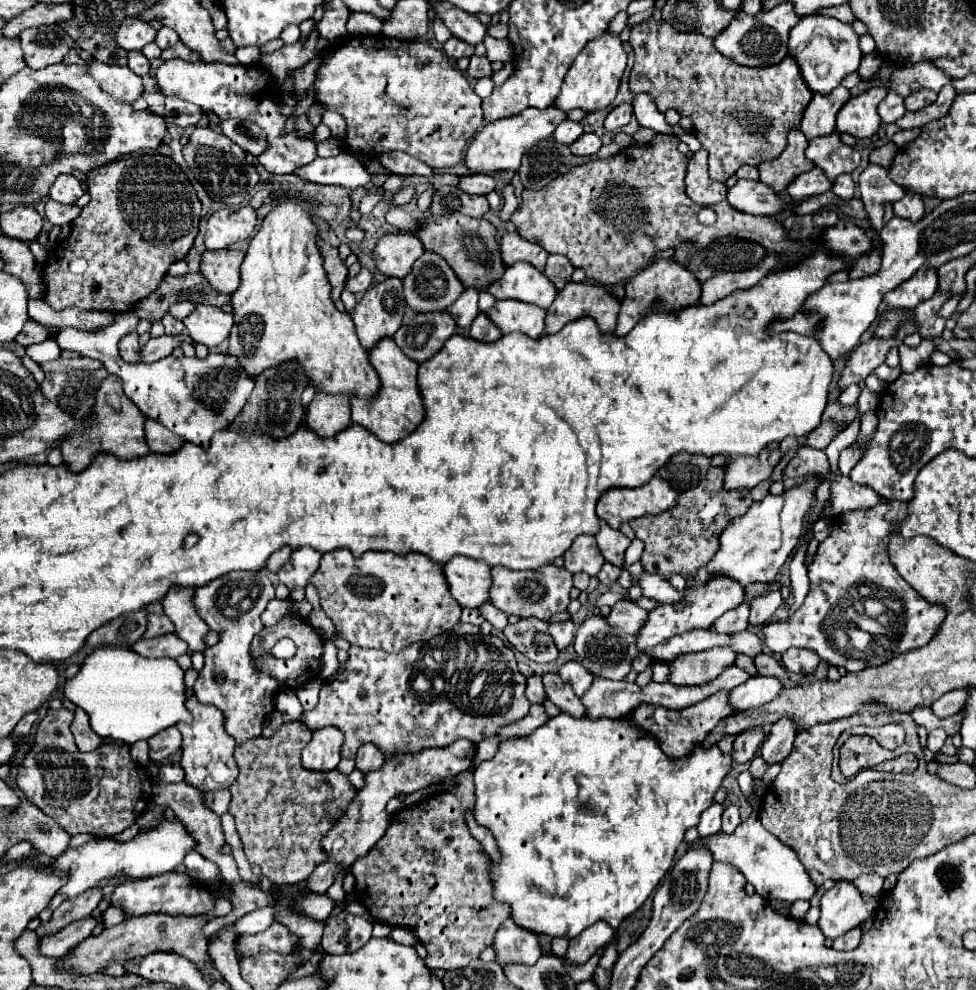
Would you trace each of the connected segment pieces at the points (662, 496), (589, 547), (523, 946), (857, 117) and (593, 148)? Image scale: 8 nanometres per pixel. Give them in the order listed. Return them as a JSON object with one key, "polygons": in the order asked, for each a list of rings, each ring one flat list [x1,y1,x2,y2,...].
{"polygons":[[[653,478,639,488,611,488,607,490,597,504,597,514,601,520,619,528,623,522,645,514,665,512,673,508,681,492,665,484,663,478]],[[577,536,577,540,565,552,565,568,573,574,587,572,589,576,597,576,603,562,605,558,597,548,595,536]],[[511,918,503,922,495,936,495,952,497,952,497,964,535,964,539,956,543,954,539,936,535,932,527,932,525,928,519,928]],[[869,88,867,92,851,98,837,116,837,130,853,134,855,138,871,138,881,126,877,114,879,102,885,98,887,88]],[[585,132,583,136,579,136,579,140,575,140,575,144,571,144,571,152,577,156,593,156,597,154,597,150,601,148,601,140,597,134,593,132]]]}

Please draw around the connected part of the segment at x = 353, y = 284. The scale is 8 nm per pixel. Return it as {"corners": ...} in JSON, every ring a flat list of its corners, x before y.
{"corners":[[361,268,361,272,359,272,357,276,347,278,345,288,347,288,349,292,365,292,371,284,373,284,373,276,371,276,371,272,369,272,367,268]]}

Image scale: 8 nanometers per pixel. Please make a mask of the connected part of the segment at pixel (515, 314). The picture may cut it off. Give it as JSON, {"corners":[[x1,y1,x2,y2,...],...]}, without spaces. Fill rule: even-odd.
{"corners":[[497,300,495,306,487,310,487,316,501,328,503,334,521,332,529,338,539,338,545,332,547,312,519,300]]}

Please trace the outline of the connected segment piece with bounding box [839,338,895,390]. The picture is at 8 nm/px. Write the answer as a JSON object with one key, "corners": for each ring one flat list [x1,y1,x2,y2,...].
{"corners":[[871,338,867,342,859,344,845,364,839,386,845,390,851,384,863,382,879,364,885,362,887,352,893,346,895,346,893,340,883,340,883,338]]}

